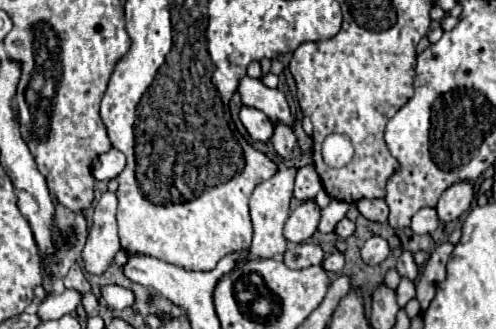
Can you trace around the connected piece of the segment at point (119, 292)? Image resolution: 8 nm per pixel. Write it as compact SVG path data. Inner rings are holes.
M108 284L108 286L102 286L96 296L106 304L106 308L110 310L122 310L122 308L128 308L134 304L134 292L124 288L124 286L118 286L118 284Z

